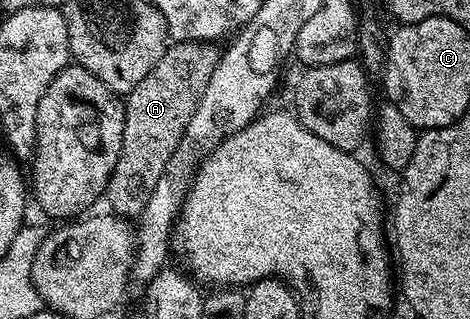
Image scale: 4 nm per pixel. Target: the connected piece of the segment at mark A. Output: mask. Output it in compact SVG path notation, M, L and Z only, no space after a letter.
M173 42L150 74L125 96L122 151L104 196L115 215L134 219L143 211L169 159L182 141L220 54L221 50L213 42Z

